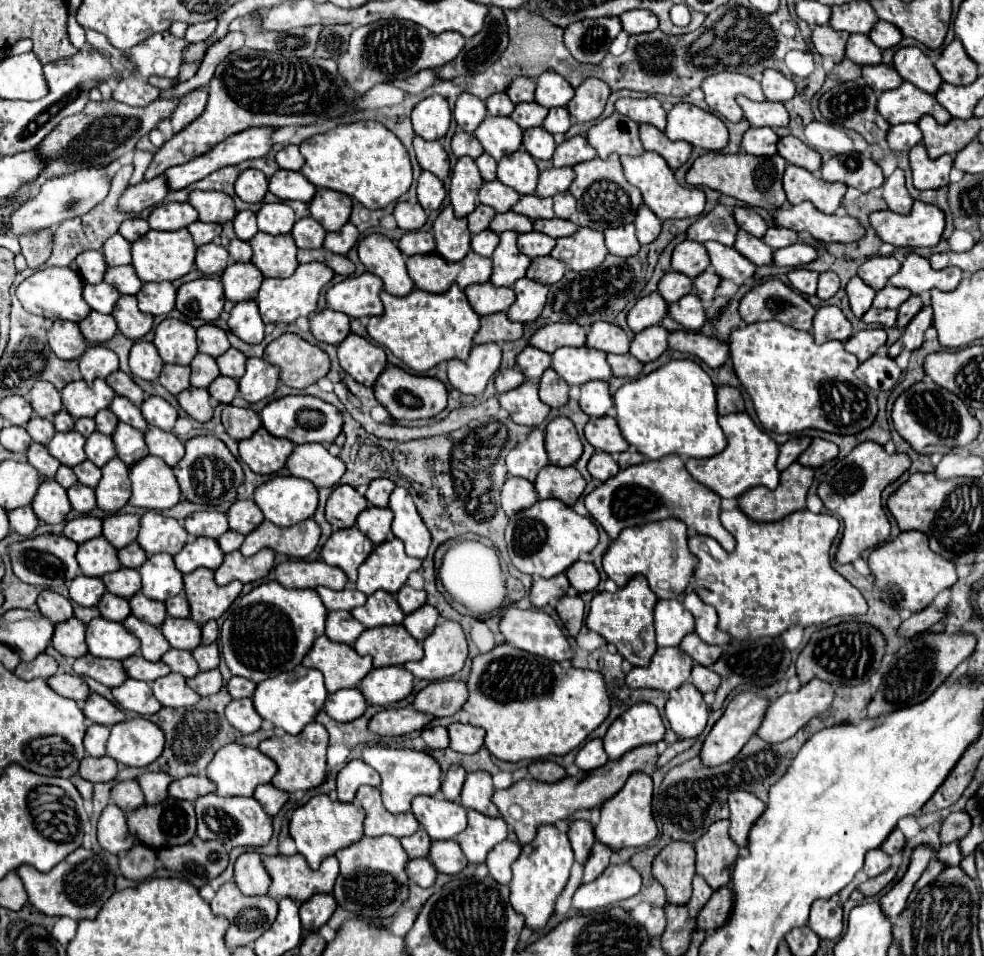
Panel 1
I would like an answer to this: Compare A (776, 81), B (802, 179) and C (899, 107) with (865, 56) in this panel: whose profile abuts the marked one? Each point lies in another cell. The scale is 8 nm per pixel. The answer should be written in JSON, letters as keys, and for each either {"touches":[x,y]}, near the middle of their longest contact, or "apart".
{"A":"apart","B":"apart","C":"apart"}

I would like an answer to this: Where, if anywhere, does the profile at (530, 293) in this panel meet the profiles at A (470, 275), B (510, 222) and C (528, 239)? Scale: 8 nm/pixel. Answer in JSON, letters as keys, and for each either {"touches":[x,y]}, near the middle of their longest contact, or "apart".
{"A":"apart","B":"apart","C":"apart"}

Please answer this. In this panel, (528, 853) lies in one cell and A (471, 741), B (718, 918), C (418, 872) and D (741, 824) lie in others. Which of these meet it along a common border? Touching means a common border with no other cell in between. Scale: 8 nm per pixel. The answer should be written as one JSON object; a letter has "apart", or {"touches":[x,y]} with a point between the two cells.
{"A":"apart","B":"apart","C":"apart","D":"apart"}

